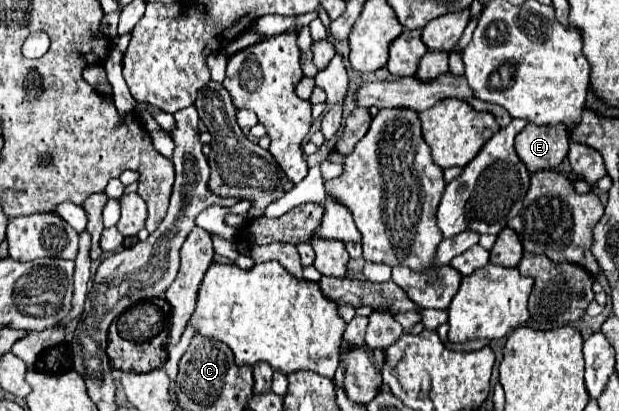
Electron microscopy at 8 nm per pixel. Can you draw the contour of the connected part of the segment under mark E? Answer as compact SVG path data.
M527 123L527 127L515 137L515 151L527 169L553 169L569 151L569 133L563 125L539 127Z

